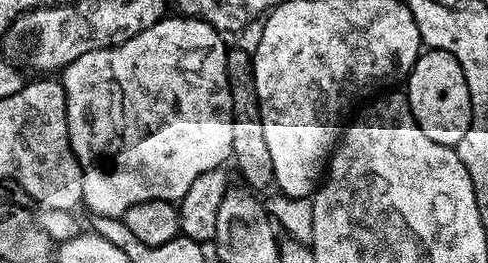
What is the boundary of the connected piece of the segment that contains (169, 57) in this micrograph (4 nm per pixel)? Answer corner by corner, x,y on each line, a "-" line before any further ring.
166,16
151,28
147,28
147,32
139,32
139,36
131,36
131,40
118,46
108,46
102,50
87,52
65,67
59,81
61,87
65,89
69,143
74,156
77,157
77,162
81,165
81,171
85,174
81,201
84,209
90,210
90,215
119,218
125,215
127,208
131,208
131,204
143,204
147,200
180,203
187,188
191,188
191,184
195,184
195,180
199,180
199,176
203,176
203,172
222,169
226,165
224,162
228,163
232,159
231,124
233,123
233,113
231,112
231,92
227,84
227,45
225,46
225,42
221,38
224,38
222,31
207,24
202,18

